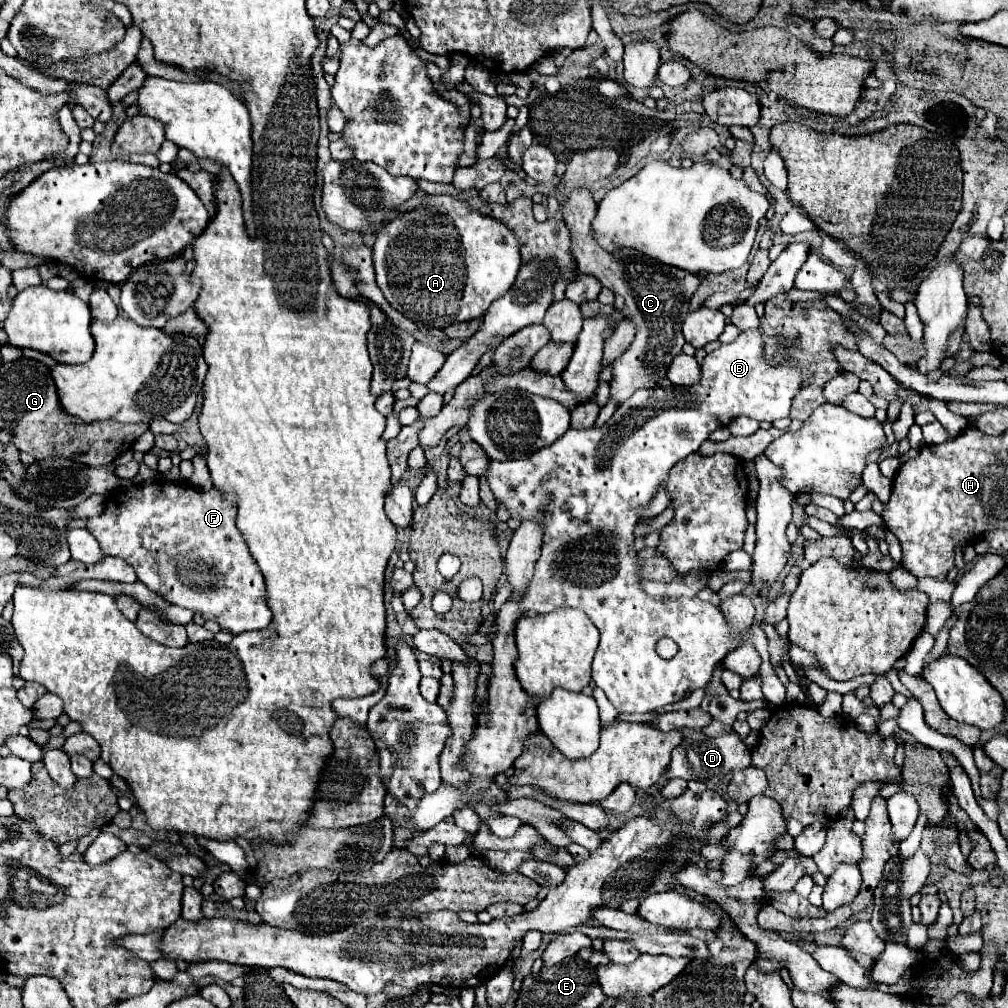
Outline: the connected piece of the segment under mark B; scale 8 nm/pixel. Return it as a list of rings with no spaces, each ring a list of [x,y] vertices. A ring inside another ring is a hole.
[[[752,329],[742,333],[734,343],[722,345],[720,349],[706,355],[702,363],[702,379],[692,387],[656,387],[640,389],[626,403],[622,403],[610,421],[596,429],[570,429],[556,443],[536,451],[528,459],[516,461],[490,461],[482,479],[486,479],[494,497],[508,509],[510,515],[538,519],[544,523],[542,553],[536,563],[528,593],[520,601],[524,611],[534,609],[536,613],[552,613],[560,607],[582,609],[596,629],[600,631],[599,646],[592,662],[592,680],[606,693],[618,713],[648,713],[664,705],[682,701],[688,693],[706,687],[716,665],[736,649],[742,641],[750,641],[760,657],[760,675],[764,679],[764,699],[782,705],[786,689],[776,677],[768,661],[768,641],[760,627],[750,627],[746,633],[736,637],[726,625],[724,615],[712,603],[704,603],[698,597],[682,597],[662,601],[646,595],[640,589],[638,555],[634,551],[634,527],[638,525],[638,513],[648,507],[650,499],[658,493],[660,485],[668,479],[668,471],[674,463],[698,451],[708,435],[730,423],[740,415],[748,415],[756,421],[774,421],[788,417],[790,403],[800,389],[800,371],[792,363],[770,367],[762,355],[760,331]],[[678,427],[688,433],[678,433]],[[662,637],[670,637],[678,643],[678,653],[672,659],[662,659],[656,653],[656,643]]]

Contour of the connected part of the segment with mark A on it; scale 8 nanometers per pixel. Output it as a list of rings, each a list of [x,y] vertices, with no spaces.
[[[426,195],[428,205],[404,213],[390,221],[376,237],[374,269],[376,283],[386,301],[420,327],[444,329],[452,323],[482,317],[492,301],[500,299],[512,285],[520,269],[520,243],[516,235],[496,219],[472,211],[464,201],[450,195]]]

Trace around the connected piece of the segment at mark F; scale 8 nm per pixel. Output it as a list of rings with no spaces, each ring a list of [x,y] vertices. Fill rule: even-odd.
[[[160,481],[142,487],[134,485],[126,493],[110,495],[104,513],[88,519],[88,531],[98,539],[106,555],[128,561],[134,567],[138,581],[166,601],[220,623],[222,629],[228,629],[232,635],[268,627],[272,611],[266,603],[266,583],[236,527],[236,495],[220,495],[216,489],[198,491],[188,483],[172,485]]]

